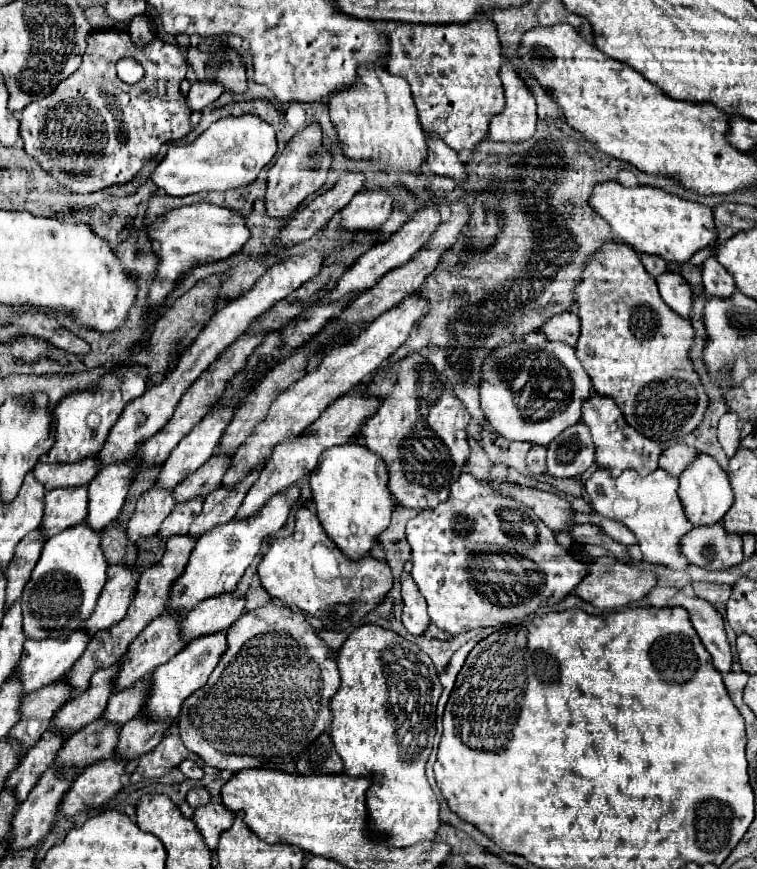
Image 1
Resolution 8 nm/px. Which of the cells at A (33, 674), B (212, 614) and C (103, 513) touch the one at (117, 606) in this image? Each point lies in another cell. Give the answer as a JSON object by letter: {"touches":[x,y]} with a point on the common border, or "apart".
{"A":{"touches":[86,633]},"B":"apart","C":"apart"}

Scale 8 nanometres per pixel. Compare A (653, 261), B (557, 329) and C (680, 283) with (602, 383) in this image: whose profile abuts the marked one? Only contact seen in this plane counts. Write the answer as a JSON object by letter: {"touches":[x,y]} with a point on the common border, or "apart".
{"A":{"touches":[645,267]},"B":{"touches":[579,326]},"C":{"touches":[667,304]}}

